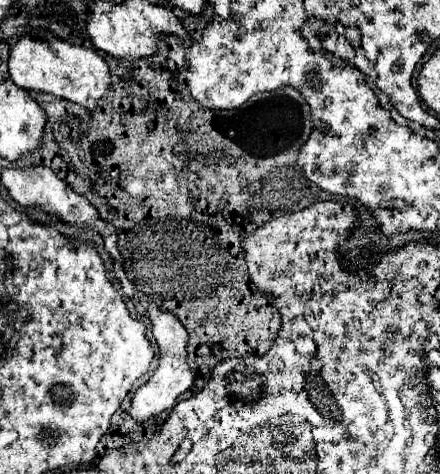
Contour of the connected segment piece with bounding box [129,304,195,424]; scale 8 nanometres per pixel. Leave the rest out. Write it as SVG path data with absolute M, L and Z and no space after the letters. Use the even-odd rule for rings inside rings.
M151 304L147 308L147 318L151 322L151 330L153 330L153 338L159 344L159 368L155 370L155 374L149 378L147 384L143 384L133 400L131 400L131 408L129 414L133 416L135 422L143 424L149 418L161 414L163 410L171 410L179 396L187 390L191 390L195 374L189 370L187 366L187 330L183 328L183 324L171 314L171 312L163 312L157 304Z

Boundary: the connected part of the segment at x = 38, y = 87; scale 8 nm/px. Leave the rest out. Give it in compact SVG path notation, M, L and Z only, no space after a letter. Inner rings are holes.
M45 34L43 40L33 36L23 36L11 50L9 56L9 72L11 80L25 90L47 92L57 98L65 98L69 102L81 104L89 110L95 110L99 100L105 98L111 86L111 74L105 60L89 48L71 46L69 42L57 40L51 34Z

